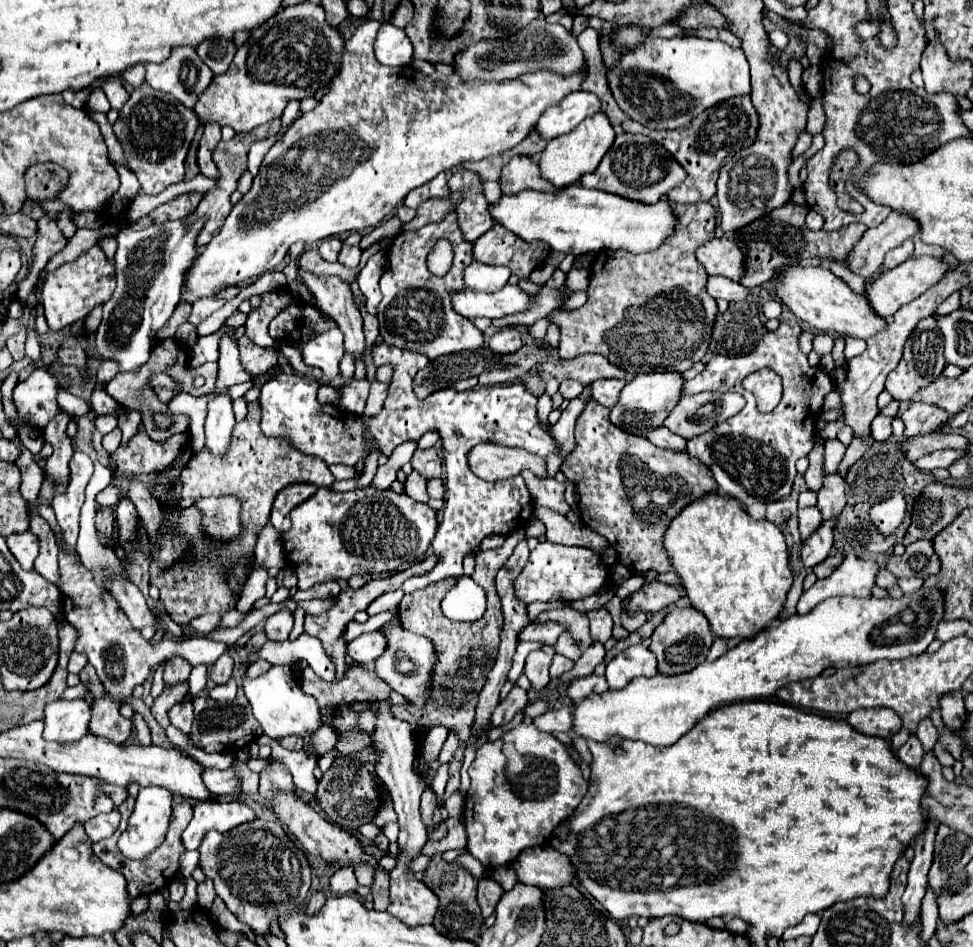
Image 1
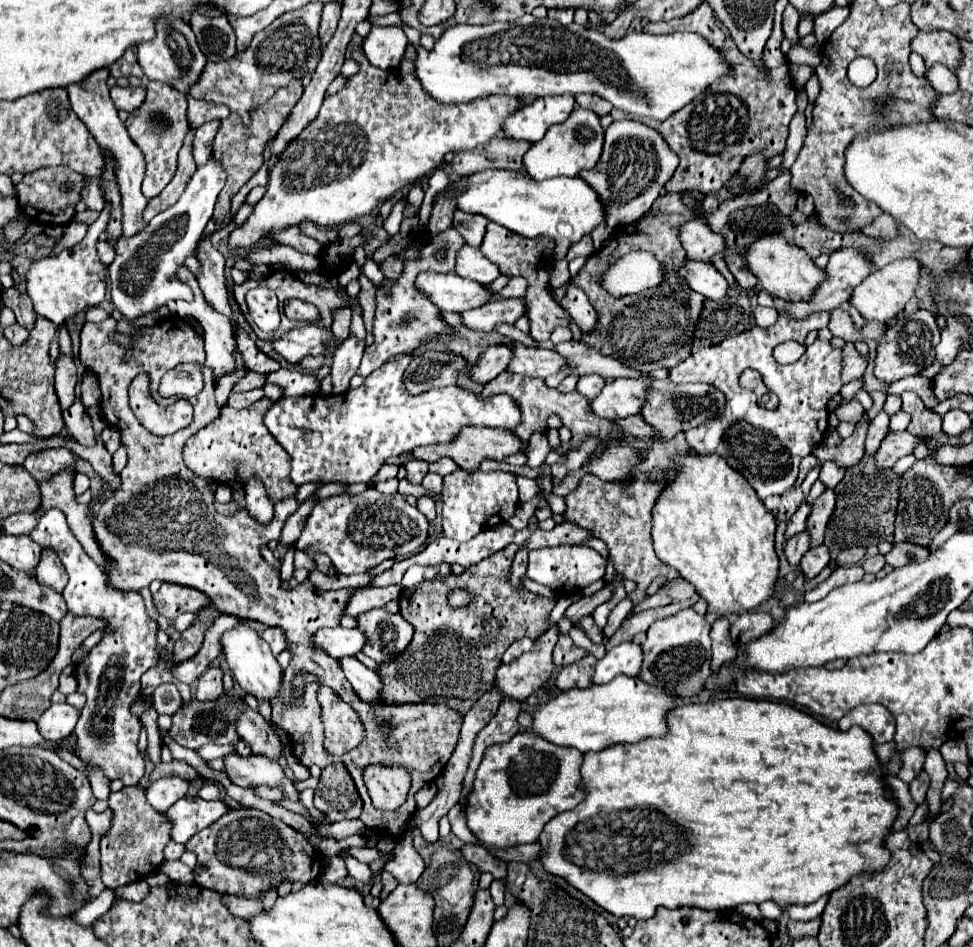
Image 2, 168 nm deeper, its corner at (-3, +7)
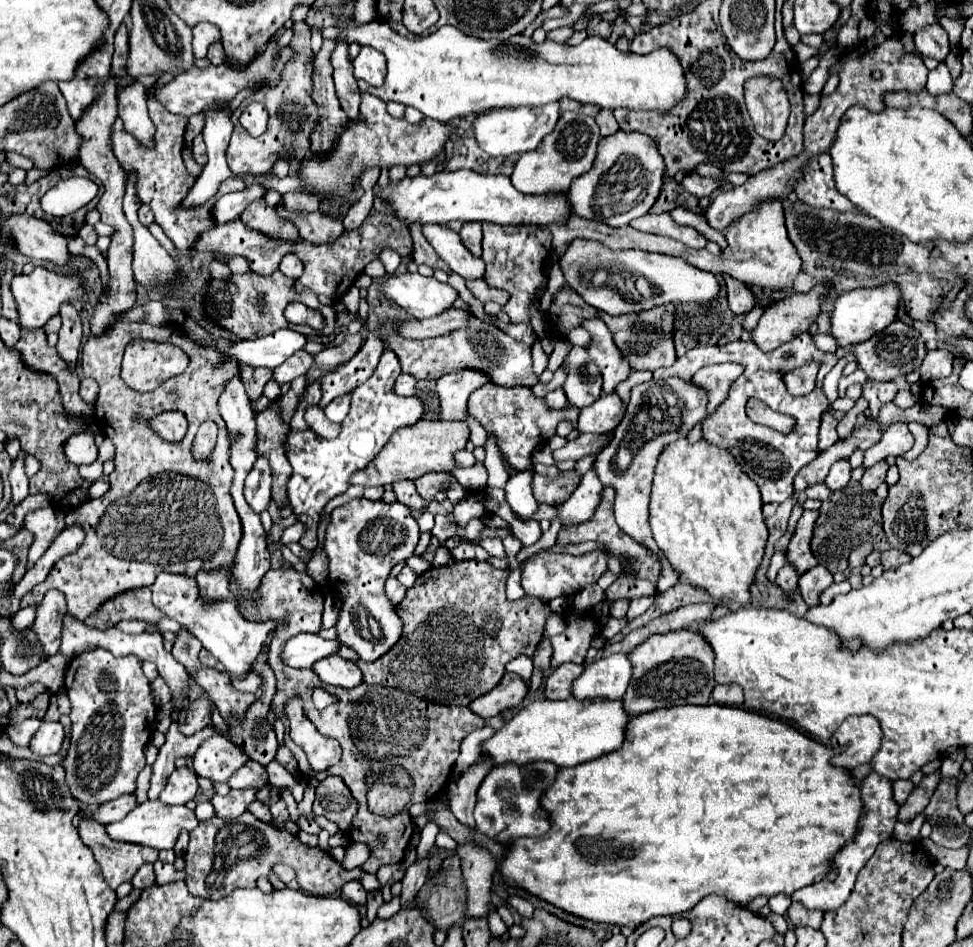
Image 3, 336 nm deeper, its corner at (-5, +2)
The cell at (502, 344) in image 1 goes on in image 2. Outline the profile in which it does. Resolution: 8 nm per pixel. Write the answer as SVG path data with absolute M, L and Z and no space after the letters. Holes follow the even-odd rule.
M505 344L489 346L483 352L483 356L479 358L479 362L475 366L471 366L469 374L471 374L473 380L487 384L507 368L511 358L513 358L513 350L509 346L505 346Z

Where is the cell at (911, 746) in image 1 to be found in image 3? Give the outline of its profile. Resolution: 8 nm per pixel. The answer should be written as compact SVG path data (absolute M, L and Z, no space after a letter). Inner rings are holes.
M901 779L895 781L893 783L893 799L895 799L895 803L903 805L911 791L913 791L913 783L911 781L901 781Z

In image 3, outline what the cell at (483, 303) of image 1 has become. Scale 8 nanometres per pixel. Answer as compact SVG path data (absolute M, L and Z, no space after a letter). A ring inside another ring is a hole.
M395 273L381 283L383 297L415 319L435 317L459 297L453 287L419 273Z

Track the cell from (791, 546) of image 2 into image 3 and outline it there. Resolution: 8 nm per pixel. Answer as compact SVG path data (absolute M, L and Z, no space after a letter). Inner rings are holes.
M785 565L783 569L779 569L777 579L775 579L775 585L781 587L789 595L789 593L797 591L797 579L799 577L795 577L795 569L791 569L791 565Z

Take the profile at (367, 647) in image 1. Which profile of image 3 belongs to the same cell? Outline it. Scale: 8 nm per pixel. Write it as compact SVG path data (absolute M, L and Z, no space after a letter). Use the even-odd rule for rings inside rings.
M301 633L281 647L281 661L295 669L309 669L315 661L337 653L339 647L339 641L327 641L315 633Z

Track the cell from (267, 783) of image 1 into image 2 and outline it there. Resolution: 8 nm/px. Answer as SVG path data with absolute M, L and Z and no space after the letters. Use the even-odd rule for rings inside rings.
M249 710L239 718L237 732L249 744L253 754L267 756L271 760L279 760L285 754L287 746L281 742L277 732L263 720L263 716L255 710Z

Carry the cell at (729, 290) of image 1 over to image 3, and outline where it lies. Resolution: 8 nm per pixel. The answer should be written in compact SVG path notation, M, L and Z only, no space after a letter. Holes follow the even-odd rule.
M575 239L569 243L567 251L559 259L559 267L567 285L581 295L581 299L613 317L627 313L641 313L655 305L665 303L693 303L693 301L711 301L721 285L719 279L711 273L703 273L687 265L679 257L669 257L661 253L647 253L639 249L629 251L611 251L603 243L589 239ZM603 273L605 283L595 285L593 277Z

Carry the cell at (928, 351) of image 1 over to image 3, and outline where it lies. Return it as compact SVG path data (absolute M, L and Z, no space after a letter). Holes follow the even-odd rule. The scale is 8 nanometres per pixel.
M893 321L887 329L875 333L871 339L855 345L853 353L855 353L857 365L867 373L869 379L891 381L897 375L907 375L907 373L919 369L927 351L925 351L925 341L911 325L907 325L903 321Z

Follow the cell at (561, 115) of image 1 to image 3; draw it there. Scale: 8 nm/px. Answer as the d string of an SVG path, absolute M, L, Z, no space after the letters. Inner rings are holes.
M543 105L543 107L511 107L511 109L491 109L481 113L473 121L473 137L477 145L491 157L509 157L513 153L521 155L537 149L539 141L555 129L559 119L559 105Z

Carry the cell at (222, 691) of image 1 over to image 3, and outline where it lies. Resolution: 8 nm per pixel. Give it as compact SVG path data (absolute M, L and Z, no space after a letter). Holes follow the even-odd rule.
M251 671L251 673L245 675L245 677L233 679L233 683L235 683L237 689L241 689L241 691L251 691L251 693L255 693L255 689L261 687L261 677L259 677L255 671Z

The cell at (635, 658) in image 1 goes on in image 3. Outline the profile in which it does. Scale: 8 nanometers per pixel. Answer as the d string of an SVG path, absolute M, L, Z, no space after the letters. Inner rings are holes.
M609 655L605 659L591 661L583 675L579 675L573 685L571 693L579 701L591 701L591 699L607 699L615 701L621 699L631 679L631 663L627 661L627 655Z

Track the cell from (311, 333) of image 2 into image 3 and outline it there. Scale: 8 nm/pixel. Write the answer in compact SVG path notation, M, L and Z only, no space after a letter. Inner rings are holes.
M279 329L265 337L257 337L251 341L237 341L227 351L223 351L223 357L251 367L275 369L295 351L301 351L305 343L307 339L303 339L301 333L295 333L291 329L289 331Z

